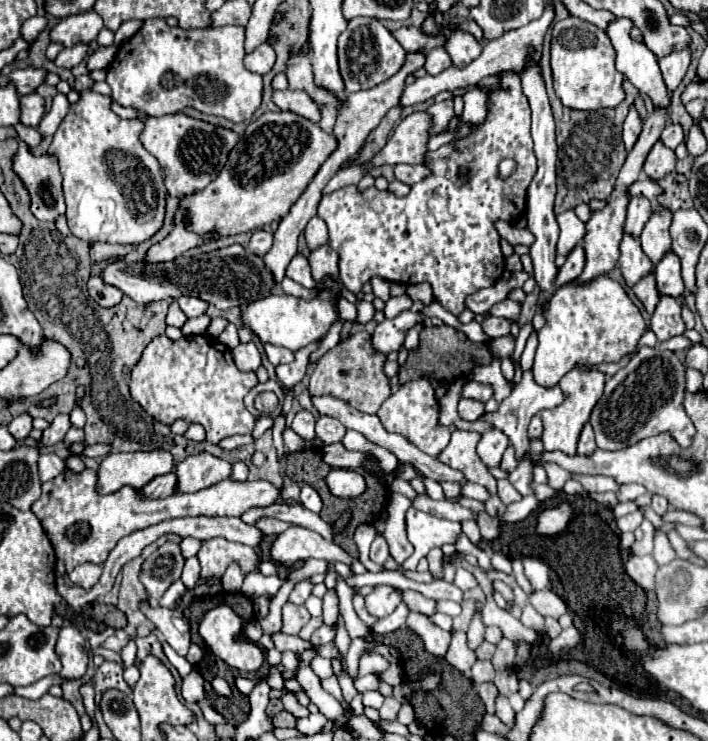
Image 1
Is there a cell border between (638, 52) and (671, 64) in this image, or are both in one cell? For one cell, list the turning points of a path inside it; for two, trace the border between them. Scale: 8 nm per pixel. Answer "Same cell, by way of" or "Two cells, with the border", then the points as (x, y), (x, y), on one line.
Two cells, with the border (658, 59), (664, 83), (666, 84), (667, 90), (669, 91), (669, 98), (671, 98)

